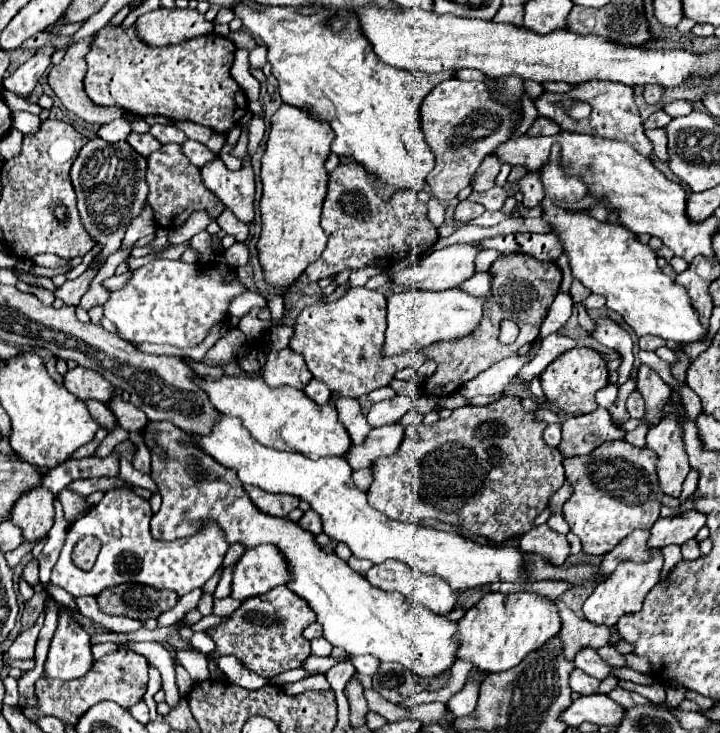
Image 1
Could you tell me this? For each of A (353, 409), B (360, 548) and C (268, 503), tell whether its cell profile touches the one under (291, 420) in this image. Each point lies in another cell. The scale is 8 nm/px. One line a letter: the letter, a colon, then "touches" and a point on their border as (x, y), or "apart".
A: touches (343, 425)
B: touches (277, 448)
C: apart

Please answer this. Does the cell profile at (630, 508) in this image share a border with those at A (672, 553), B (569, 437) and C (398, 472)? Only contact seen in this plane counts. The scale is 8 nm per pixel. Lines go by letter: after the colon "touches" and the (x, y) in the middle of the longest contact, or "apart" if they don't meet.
A: apart
B: touches (595, 448)
C: touches (563, 468)

